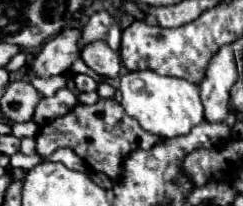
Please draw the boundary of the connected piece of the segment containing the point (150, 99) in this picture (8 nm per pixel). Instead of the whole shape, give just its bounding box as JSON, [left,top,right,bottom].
[119,70,203,138]

